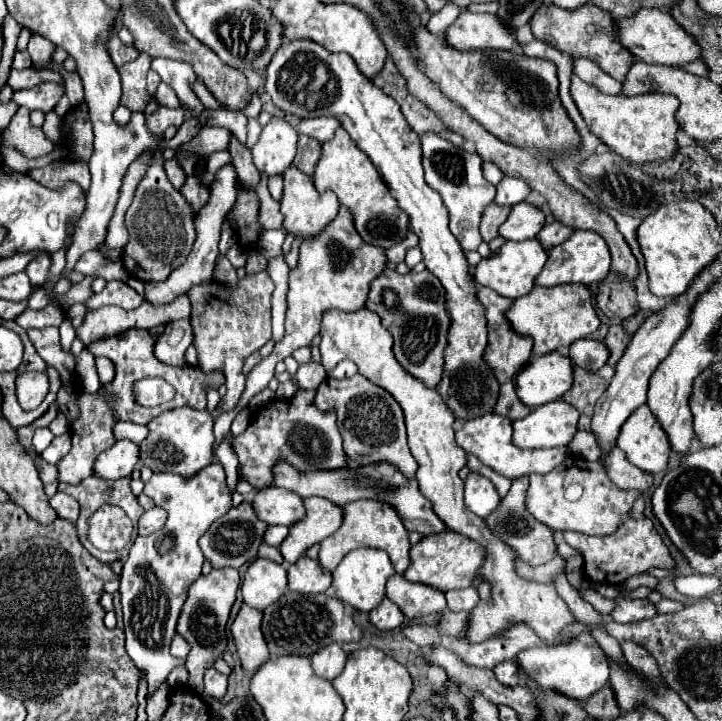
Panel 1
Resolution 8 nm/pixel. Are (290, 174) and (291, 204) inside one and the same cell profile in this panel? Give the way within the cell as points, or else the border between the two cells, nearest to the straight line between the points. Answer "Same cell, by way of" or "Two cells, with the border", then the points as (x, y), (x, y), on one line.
Same cell, by way of (289, 189)

